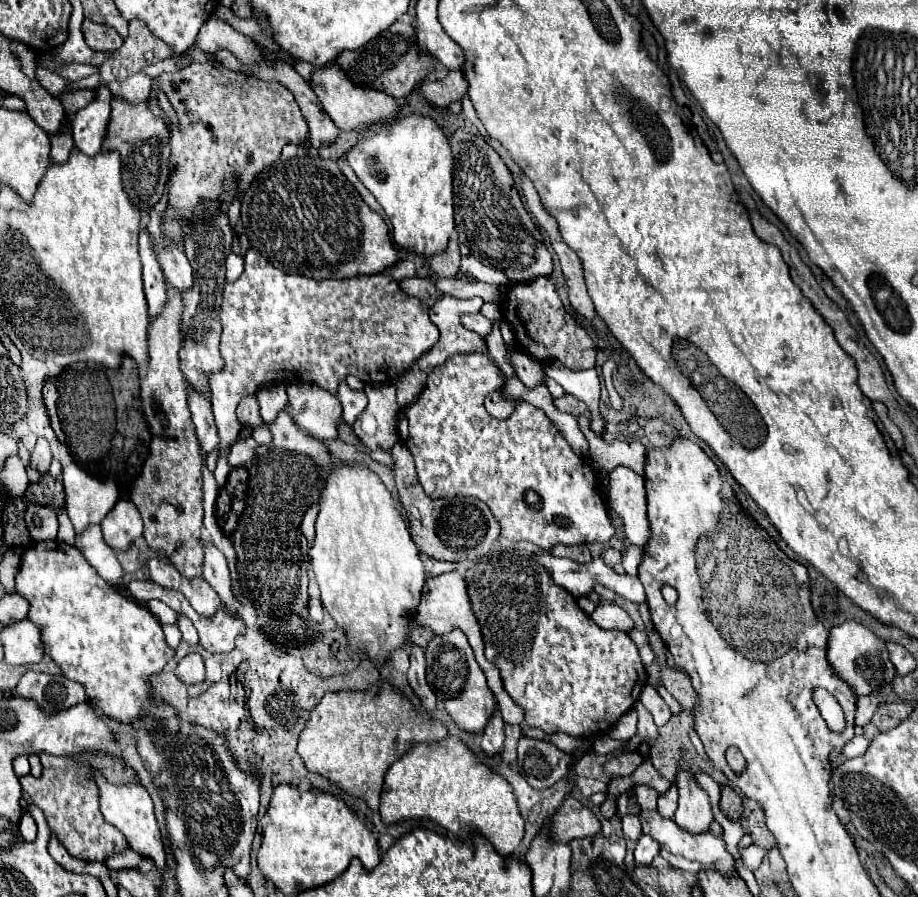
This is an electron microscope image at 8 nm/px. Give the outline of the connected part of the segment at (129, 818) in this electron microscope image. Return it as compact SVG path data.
M96 779L98 787L100 787L100 811L104 815L104 819L114 825L118 831L122 831L128 839L128 843L132 845L134 851L150 855L154 859L154 863L158 869L166 867L166 853L164 853L164 845L162 845L162 835L154 817L154 805L152 799L148 795L148 791L142 785L124 785L124 787L116 787L106 783L104 779Z

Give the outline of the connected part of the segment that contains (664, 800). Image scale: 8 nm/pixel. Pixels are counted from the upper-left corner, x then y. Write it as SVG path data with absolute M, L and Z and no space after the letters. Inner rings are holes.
M672 783L670 789L658 797L658 813L662 817L674 817L676 807L678 807L678 787L674 787Z

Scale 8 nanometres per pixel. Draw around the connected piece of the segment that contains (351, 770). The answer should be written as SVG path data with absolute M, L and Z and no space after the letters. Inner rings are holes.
M380 681L368 691L326 693L300 733L298 755L308 773L326 777L344 793L364 799L372 811L378 811L384 775L390 765L412 745L422 741L434 745L446 735L448 731L438 719L418 715L404 695L396 693L386 681Z

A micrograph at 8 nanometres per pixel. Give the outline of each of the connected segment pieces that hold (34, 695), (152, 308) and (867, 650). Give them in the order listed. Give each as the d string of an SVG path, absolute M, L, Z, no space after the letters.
M26 671L16 685L16 695L34 699L46 715L54 715L68 707L86 701L86 693L80 683L70 681L62 675L44 675Z
M142 227L140 231L140 261L142 261L142 275L144 275L144 293L148 301L148 313L150 319L154 319L166 301L166 285L164 285L164 275L162 269L158 267L154 243L150 243L148 231Z
M846 621L830 631L828 663L840 679L846 679L846 683L850 683L854 687L854 695L858 699L860 699L860 695L872 695L874 691L886 689L896 675L894 667L888 659L886 643L882 639L878 639L870 629L866 629L860 623L854 623L854 621Z

